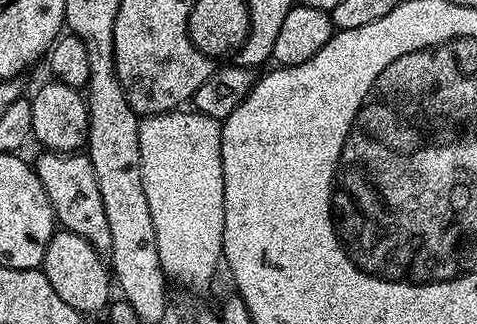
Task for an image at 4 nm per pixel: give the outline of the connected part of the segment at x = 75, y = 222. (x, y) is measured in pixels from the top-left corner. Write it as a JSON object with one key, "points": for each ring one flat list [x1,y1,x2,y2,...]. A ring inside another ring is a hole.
{"points":[[45,151,34,162,34,169,48,194,48,202,54,211,54,219,65,231,80,234,99,254,108,254,112,250,112,233,108,226,108,217,104,215,104,198,100,198,100,186,97,185,95,167,89,155,82,152,58,154]]}

